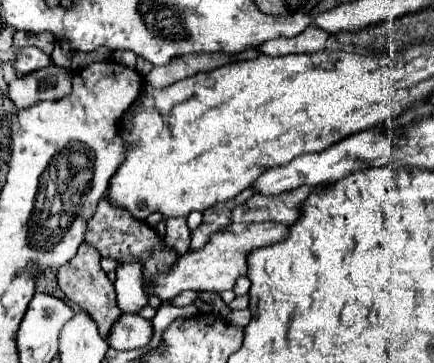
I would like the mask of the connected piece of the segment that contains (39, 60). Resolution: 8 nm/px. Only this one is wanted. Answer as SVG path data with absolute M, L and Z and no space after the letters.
M28 46L28 48L22 48L16 56L16 70L18 74L28 74L28 72L34 72L38 68L44 68L48 66L52 60L48 54L44 54L42 50L34 48L34 46Z

